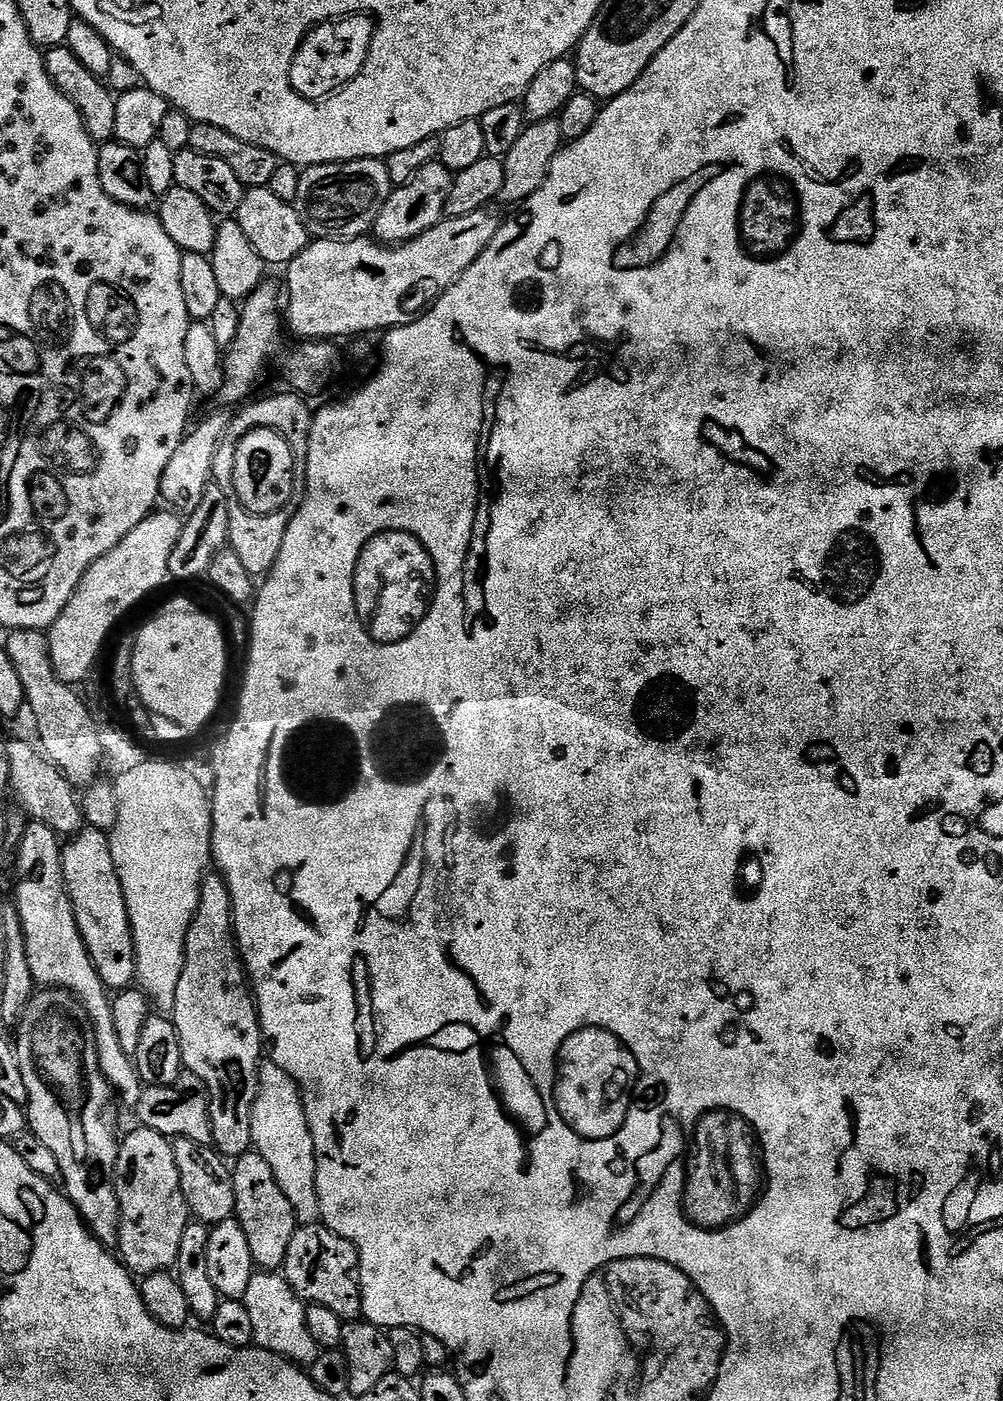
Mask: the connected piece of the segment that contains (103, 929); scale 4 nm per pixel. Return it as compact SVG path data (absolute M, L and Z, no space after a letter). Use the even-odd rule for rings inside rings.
M81 827L63 845L60 865L64 875L64 889L72 903L78 934L82 934L82 942L90 954L90 962L94 962L94 970L98 970L98 978L102 978L104 987L109 990L123 990L133 987L136 979L136 955L126 898L114 870L114 858L110 858L108 838L107 832Z

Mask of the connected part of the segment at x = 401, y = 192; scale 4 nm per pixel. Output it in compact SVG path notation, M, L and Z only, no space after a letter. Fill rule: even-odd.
M433 162L422 166L410 182L393 187L386 198L386 206L378 210L378 218L372 223L375 239L385 246L402 246L445 219L453 179L454 173L445 164Z

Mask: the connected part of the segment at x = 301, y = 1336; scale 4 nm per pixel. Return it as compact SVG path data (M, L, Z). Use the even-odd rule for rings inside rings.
M270 1270L253 1273L243 1301L250 1313L257 1347L277 1353L302 1366L311 1365L317 1359L320 1347L310 1337L306 1326L307 1307L281 1273Z

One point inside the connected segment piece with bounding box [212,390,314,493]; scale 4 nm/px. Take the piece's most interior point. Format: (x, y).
(287, 413)

